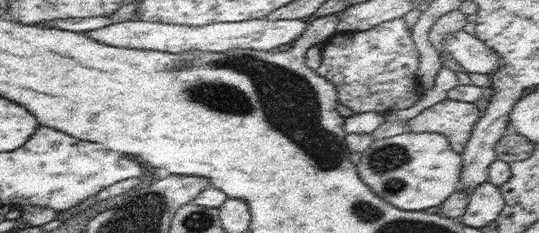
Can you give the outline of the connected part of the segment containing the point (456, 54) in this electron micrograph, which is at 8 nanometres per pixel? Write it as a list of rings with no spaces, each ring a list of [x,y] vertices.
[[[464,30],[450,34],[443,41],[442,49],[451,52],[451,58],[468,73],[478,72],[490,76],[501,65],[501,56],[493,48]]]

